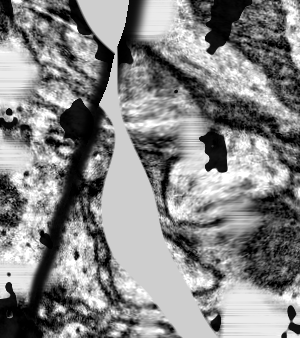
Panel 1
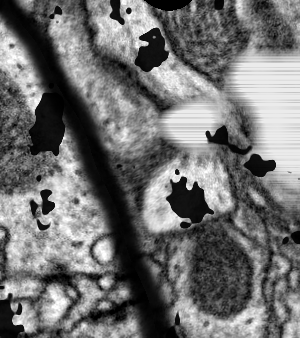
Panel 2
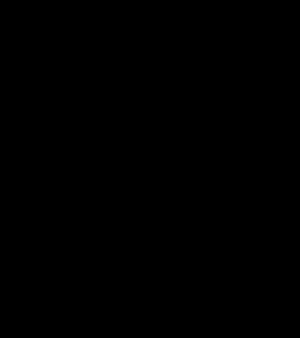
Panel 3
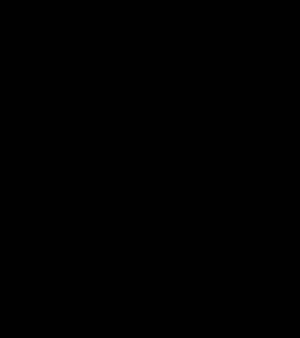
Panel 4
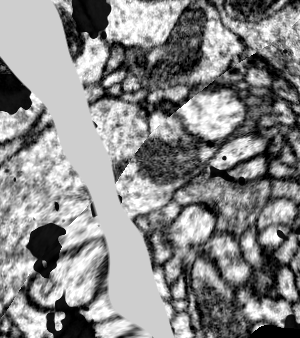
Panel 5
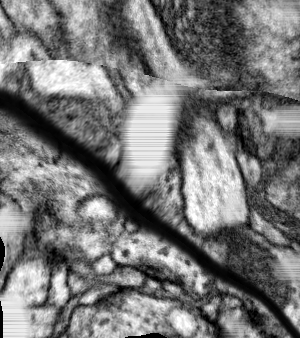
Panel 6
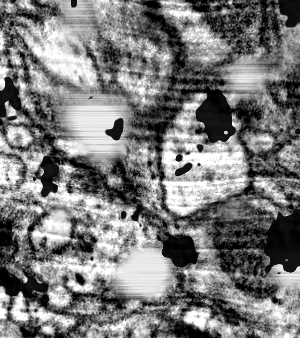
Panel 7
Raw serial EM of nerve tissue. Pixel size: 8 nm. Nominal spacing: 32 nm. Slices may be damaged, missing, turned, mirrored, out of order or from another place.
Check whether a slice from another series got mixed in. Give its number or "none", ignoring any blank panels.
5

